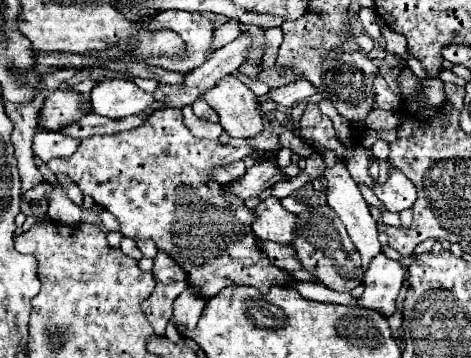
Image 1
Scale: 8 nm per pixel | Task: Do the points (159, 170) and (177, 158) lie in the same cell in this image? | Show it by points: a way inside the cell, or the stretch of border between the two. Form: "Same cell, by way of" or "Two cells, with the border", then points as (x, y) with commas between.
Same cell, by way of (168, 163)

